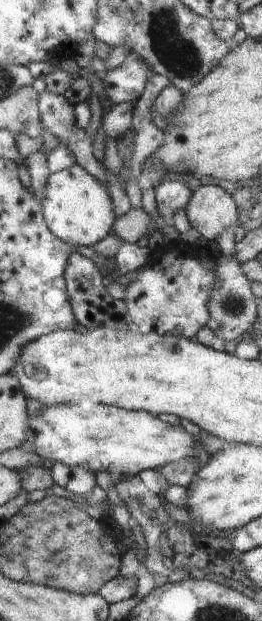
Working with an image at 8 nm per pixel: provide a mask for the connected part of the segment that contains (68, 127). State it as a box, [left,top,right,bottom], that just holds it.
[40,90,106,183]

